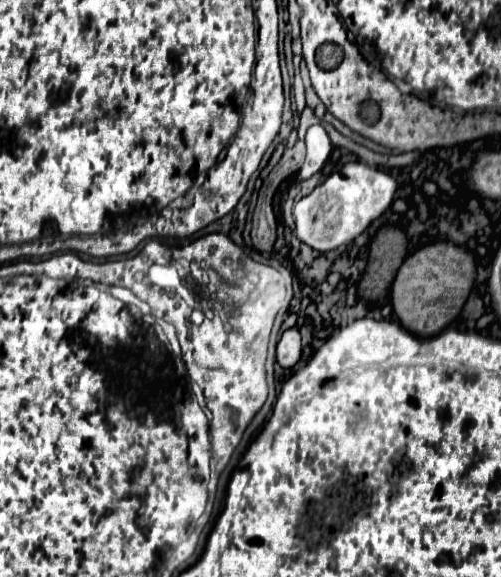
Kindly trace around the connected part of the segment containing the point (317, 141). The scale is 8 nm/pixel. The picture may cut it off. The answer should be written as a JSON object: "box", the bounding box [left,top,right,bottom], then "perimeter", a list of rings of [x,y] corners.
{"box":[299,125,333,179],"perimeter":[[[321,125],[309,127],[309,131],[305,135],[305,143],[307,143],[307,157],[299,171],[299,179],[309,179],[315,173],[319,173],[325,167],[325,163],[331,155],[331,149],[333,149],[327,131]]]}

